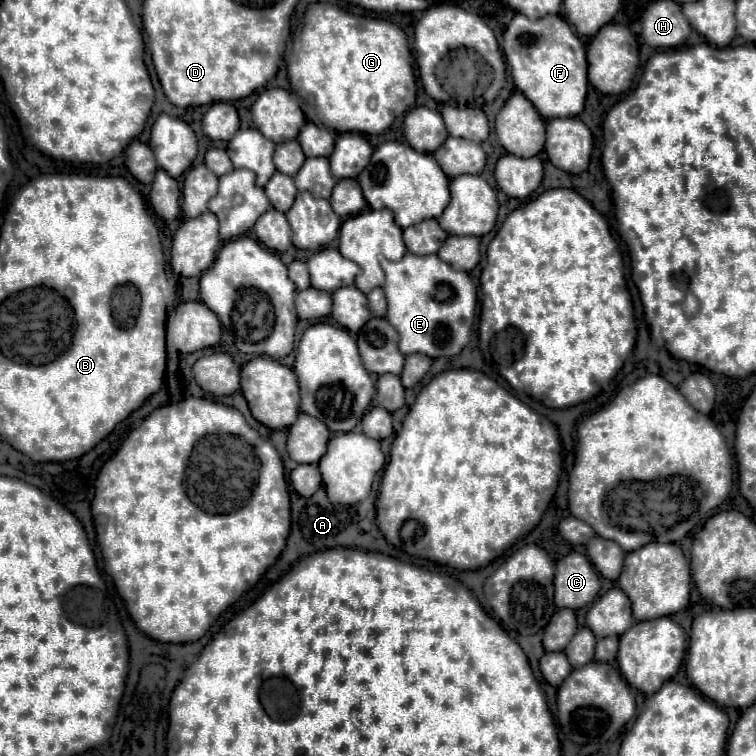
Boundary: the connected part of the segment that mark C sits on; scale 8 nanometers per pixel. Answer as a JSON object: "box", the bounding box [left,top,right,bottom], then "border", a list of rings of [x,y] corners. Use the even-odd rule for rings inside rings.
{"box":[555,552,601,610],"border":[[[571,552],[557,562],[555,606],[579,610],[593,602],[601,590],[599,572],[585,554]]]}

